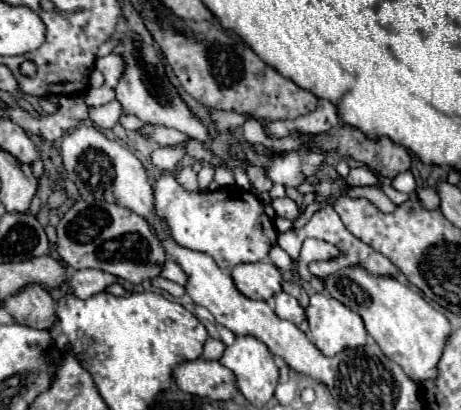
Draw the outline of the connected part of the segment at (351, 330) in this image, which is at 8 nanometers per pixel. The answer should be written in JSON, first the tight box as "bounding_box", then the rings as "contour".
{"bounding_box":[306,294,368,356],"contour":[[[312,294],[310,304],[306,308],[306,316],[308,316],[312,340],[324,356],[336,356],[348,348],[362,348],[366,344],[368,332],[360,314],[352,312],[348,306],[330,298],[328,294]]]}

